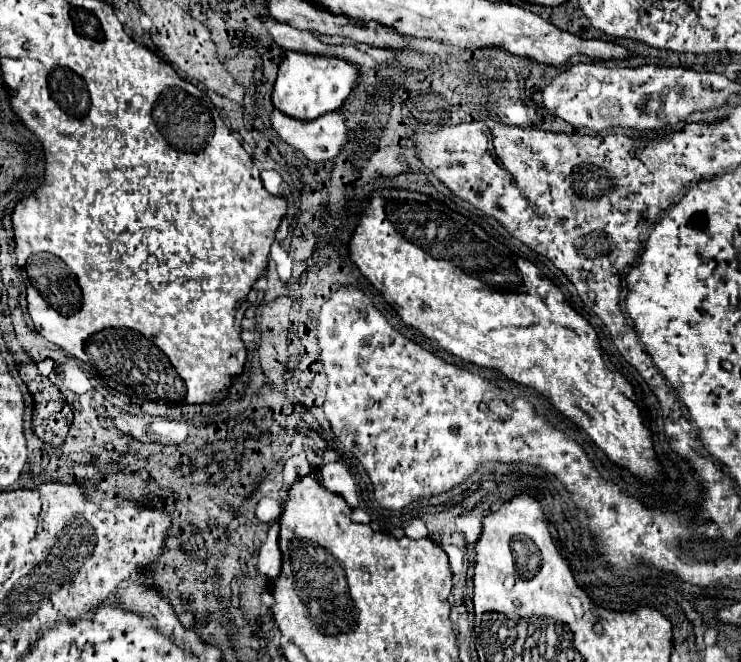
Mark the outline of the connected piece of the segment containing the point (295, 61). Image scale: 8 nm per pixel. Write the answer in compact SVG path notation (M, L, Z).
M285 52L273 88L273 104L277 110L293 118L315 120L325 112L341 108L347 96L355 90L357 82L359 82L359 68L341 58L313 58L309 54Z

